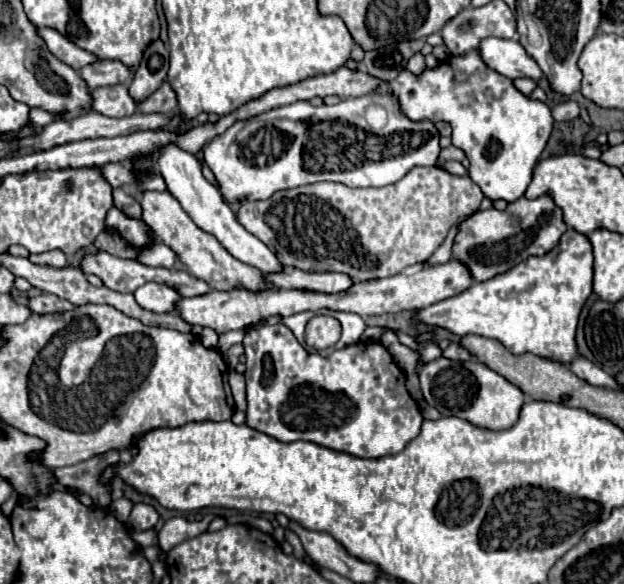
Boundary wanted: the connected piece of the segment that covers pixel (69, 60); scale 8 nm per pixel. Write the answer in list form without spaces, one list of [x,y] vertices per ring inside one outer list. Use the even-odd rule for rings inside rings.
[[[39,28],[39,34],[43,36],[43,40],[47,42],[47,48],[65,64],[69,64],[75,70],[81,70],[85,64],[95,64],[99,58],[93,56],[91,52],[85,52],[81,48],[77,48],[73,42],[69,42],[65,36],[61,36],[57,30],[53,28]]]

